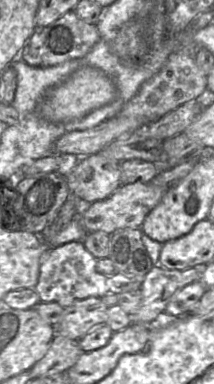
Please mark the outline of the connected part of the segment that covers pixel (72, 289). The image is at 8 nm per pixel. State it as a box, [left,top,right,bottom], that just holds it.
[34,241,144,308]

